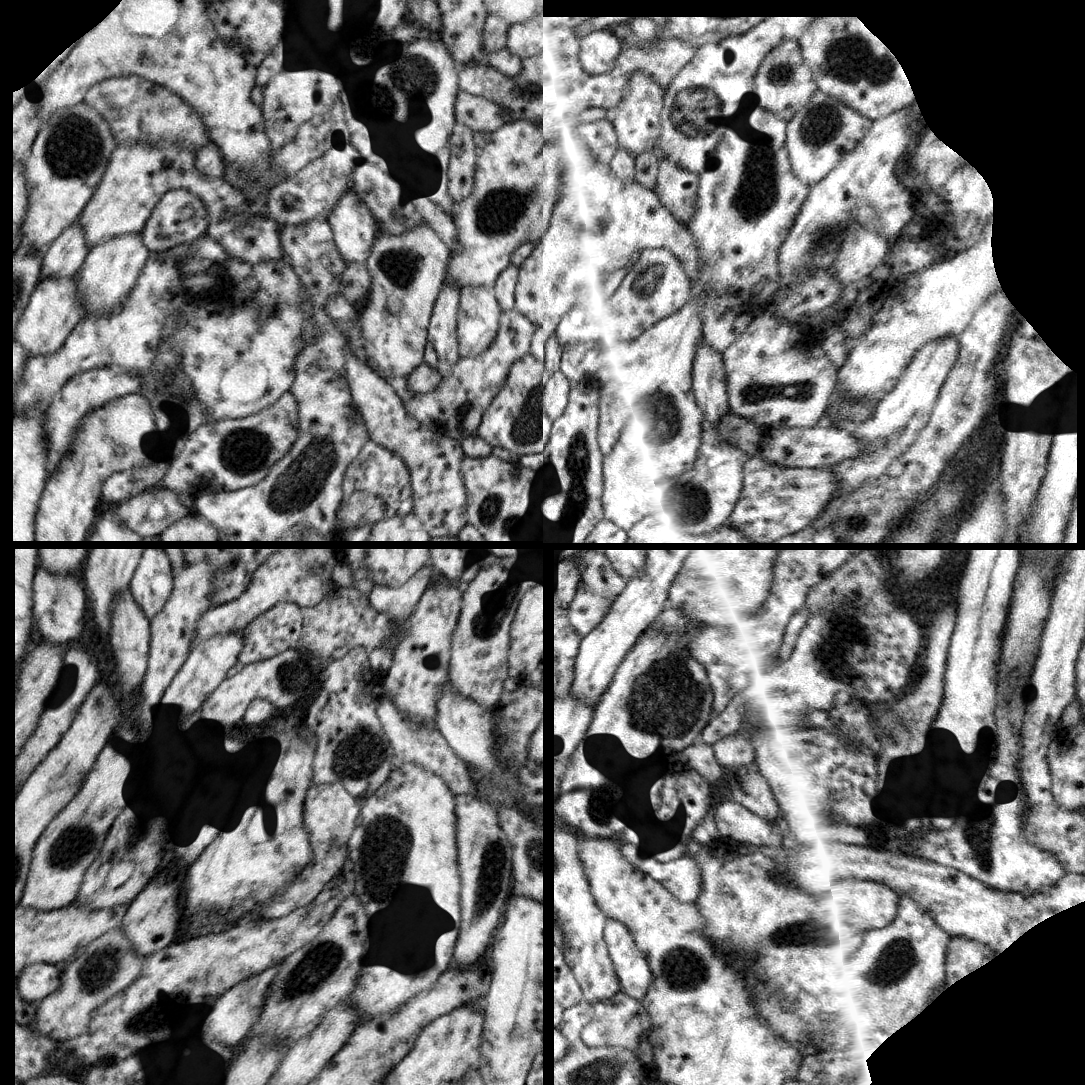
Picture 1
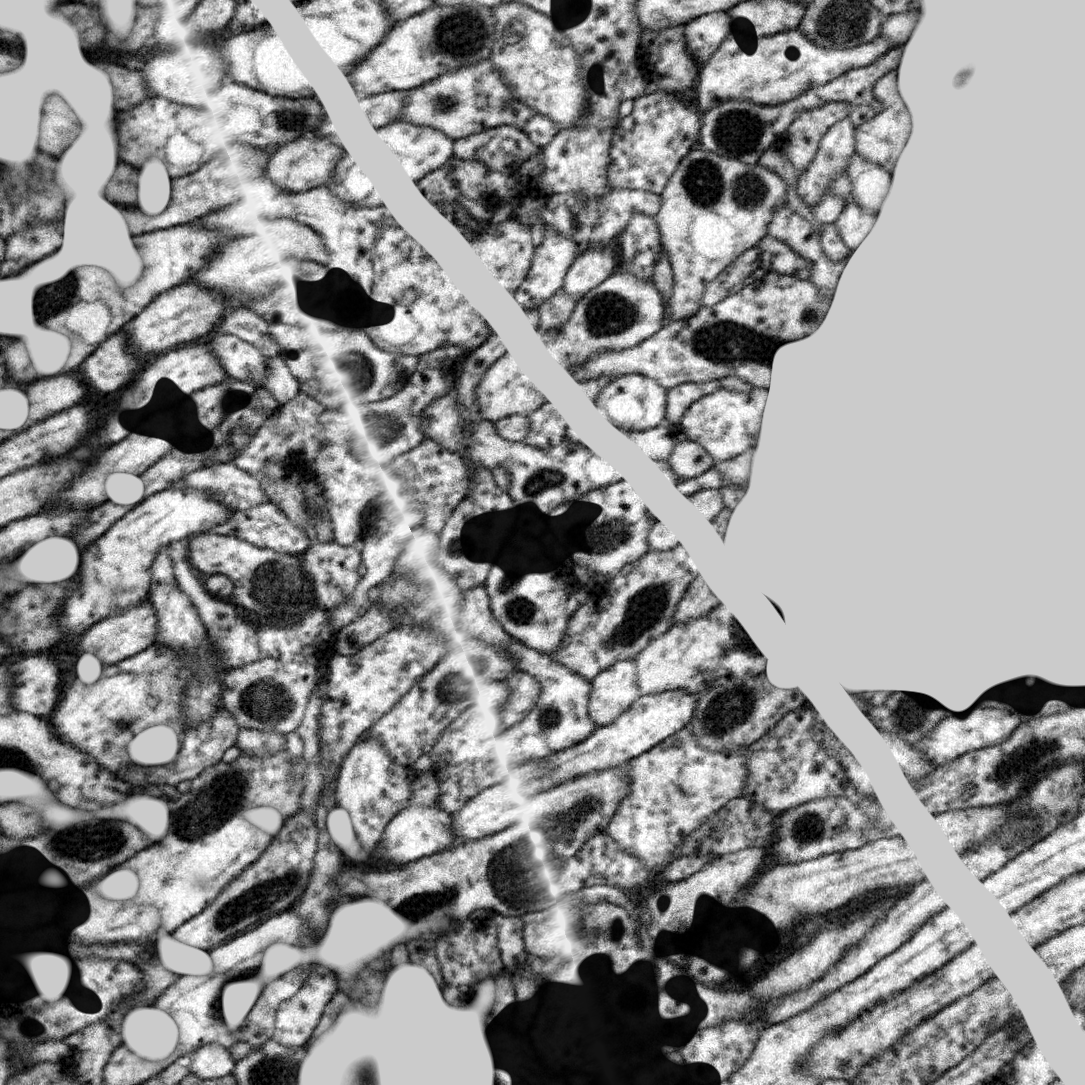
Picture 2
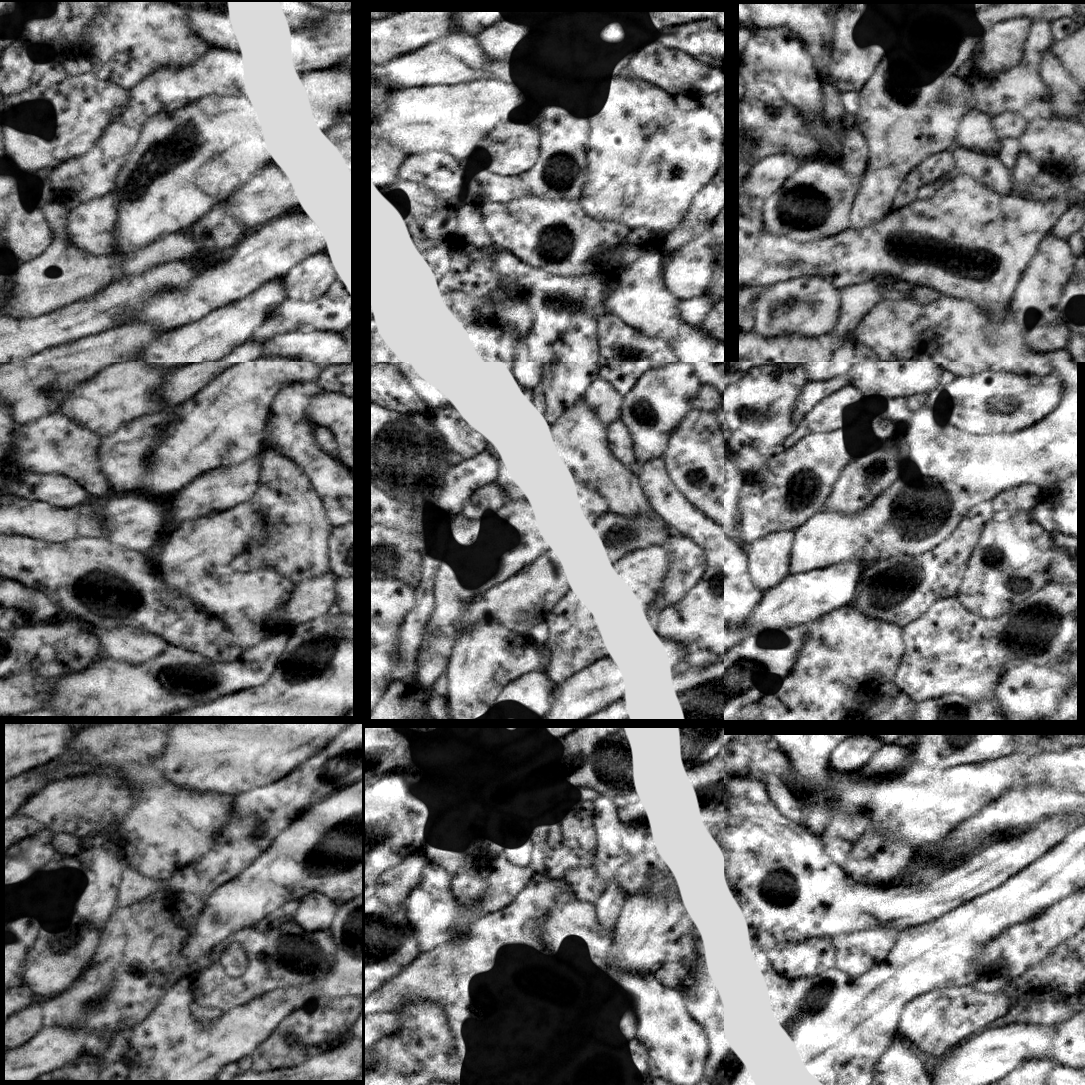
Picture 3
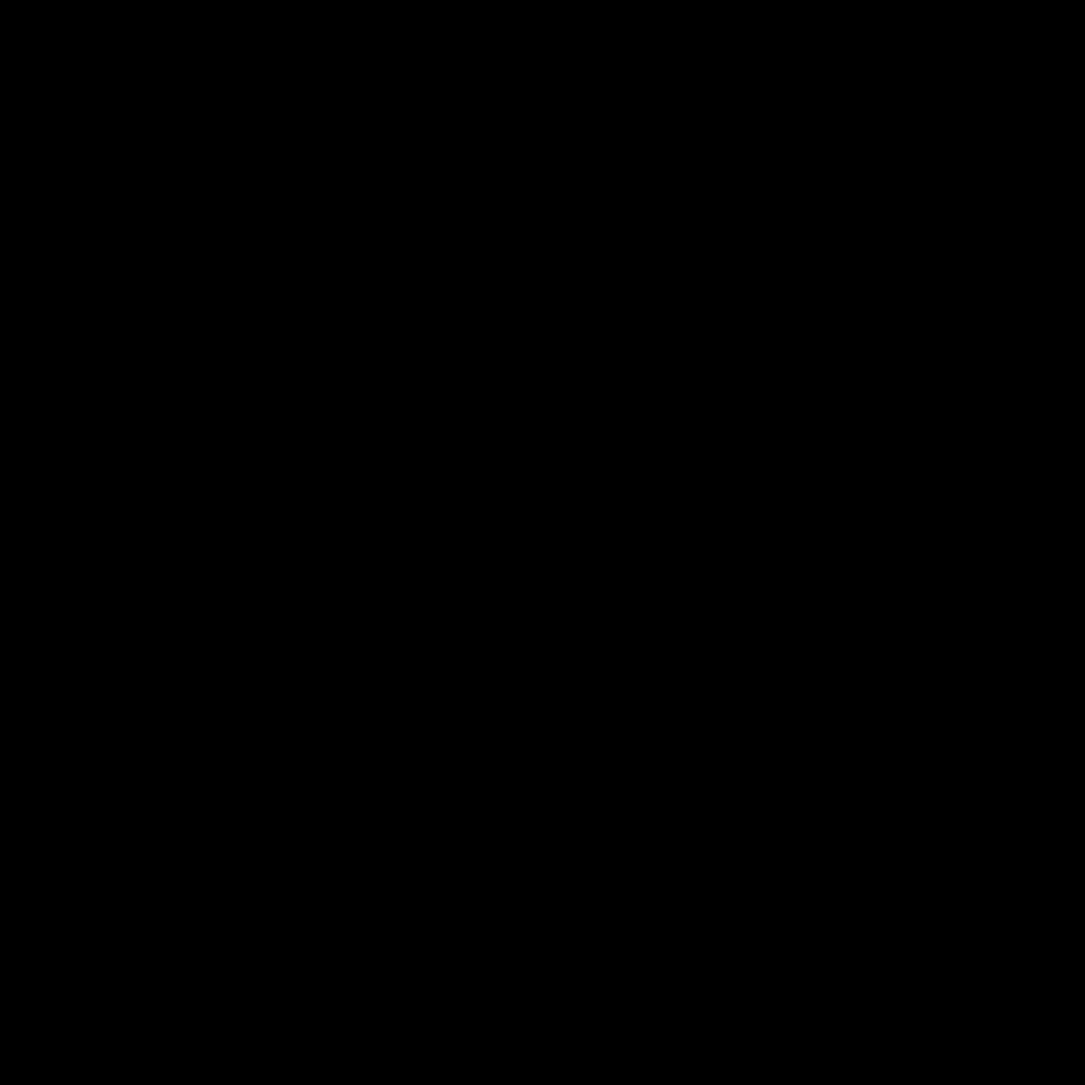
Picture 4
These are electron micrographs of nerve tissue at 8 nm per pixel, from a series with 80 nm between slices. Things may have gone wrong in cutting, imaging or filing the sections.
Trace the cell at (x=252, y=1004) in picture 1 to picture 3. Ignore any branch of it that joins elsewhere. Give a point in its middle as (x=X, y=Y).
(x=128, y=644)

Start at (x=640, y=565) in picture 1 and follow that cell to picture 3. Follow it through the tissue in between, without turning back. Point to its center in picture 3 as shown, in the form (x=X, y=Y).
(x=769, y=561)

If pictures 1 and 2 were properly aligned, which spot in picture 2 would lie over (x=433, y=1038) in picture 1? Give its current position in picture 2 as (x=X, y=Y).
(x=116, y=977)

